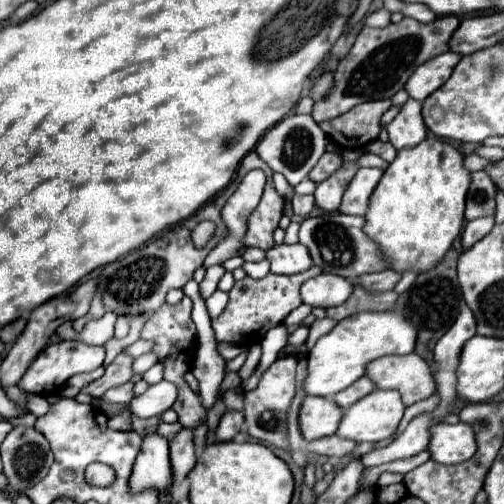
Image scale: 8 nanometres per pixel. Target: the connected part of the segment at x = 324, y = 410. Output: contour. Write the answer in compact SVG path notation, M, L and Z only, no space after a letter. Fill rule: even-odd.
M307 397L301 407L299 423L307 441L333 435L343 419L343 409L327 397Z

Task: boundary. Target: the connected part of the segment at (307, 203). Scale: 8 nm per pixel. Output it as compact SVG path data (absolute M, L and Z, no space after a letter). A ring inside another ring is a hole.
M295 195L295 197L291 199L291 205L293 205L295 215L299 215L299 217L307 217L309 211L313 209L315 201L313 201L313 195Z

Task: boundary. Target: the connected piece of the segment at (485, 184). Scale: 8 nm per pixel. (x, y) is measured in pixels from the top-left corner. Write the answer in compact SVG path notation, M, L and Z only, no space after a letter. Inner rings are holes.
M483 171L471 173L471 185L467 191L465 219L475 219L495 213L495 185Z

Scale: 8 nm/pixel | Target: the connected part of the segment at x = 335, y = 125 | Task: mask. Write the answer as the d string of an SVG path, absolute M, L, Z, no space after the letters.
M391 99L367 101L337 119L321 123L321 129L341 147L365 147L379 137L381 115L391 107Z

